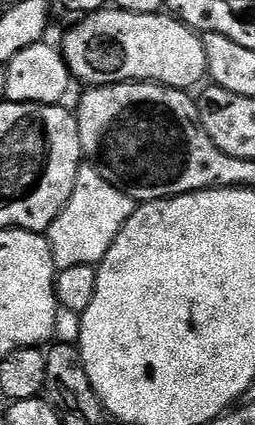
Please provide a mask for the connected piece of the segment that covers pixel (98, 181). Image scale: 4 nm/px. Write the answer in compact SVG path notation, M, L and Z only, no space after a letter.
M83 164L76 175L72 199L68 199L64 211L60 211L48 230L55 266L61 270L81 265L101 265L104 255L108 255L112 243L116 243L116 235L120 235L135 208L136 202L127 193L121 193L112 183L108 183L93 165Z

